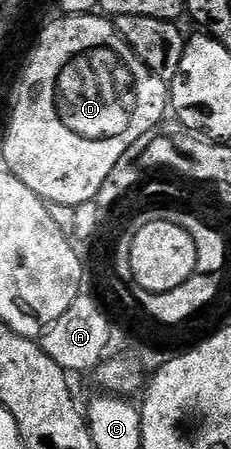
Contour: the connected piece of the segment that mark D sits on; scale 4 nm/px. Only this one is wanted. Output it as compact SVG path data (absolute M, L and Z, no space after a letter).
M99 44L95 48L81 50L75 54L79 60L65 72L61 80L63 94L63 114L65 122L79 134L89 134L95 140L115 140L121 138L133 116L137 116L137 78L127 60L109 44Z

